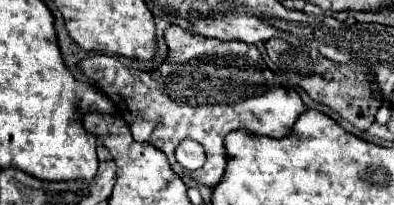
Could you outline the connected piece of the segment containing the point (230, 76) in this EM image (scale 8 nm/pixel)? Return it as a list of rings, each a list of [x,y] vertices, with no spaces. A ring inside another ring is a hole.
[[[168,26],[164,38],[170,54],[168,62],[156,70],[134,70],[132,66],[110,60],[110,56],[86,58],[80,62],[80,68],[112,98],[128,122],[134,140],[150,142],[162,150],[176,174],[190,174],[198,184],[216,188],[228,166],[224,138],[230,132],[248,130],[258,136],[286,138],[298,116],[306,112],[306,104],[296,90],[266,80],[254,44],[236,40],[220,42],[186,32],[180,26]],[[184,138],[200,142],[206,152],[204,166],[194,172],[184,170],[174,158],[174,150]]]

